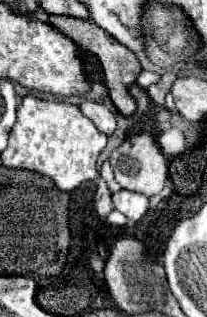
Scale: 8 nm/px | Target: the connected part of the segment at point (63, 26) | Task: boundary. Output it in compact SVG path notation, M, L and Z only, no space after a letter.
M51 16L51 26L55 26L61 34L65 34L67 38L71 38L77 46L93 52L101 64L103 64L103 72L105 72L105 82L109 88L109 96L113 100L113 104L117 106L117 110L123 116L129 116L135 112L135 100L129 94L129 86L135 84L135 78L141 72L141 64L137 60L137 56L123 46L121 42L117 42L115 38L111 38L103 28L99 28L93 20L81 20L81 18L71 18L71 16Z

